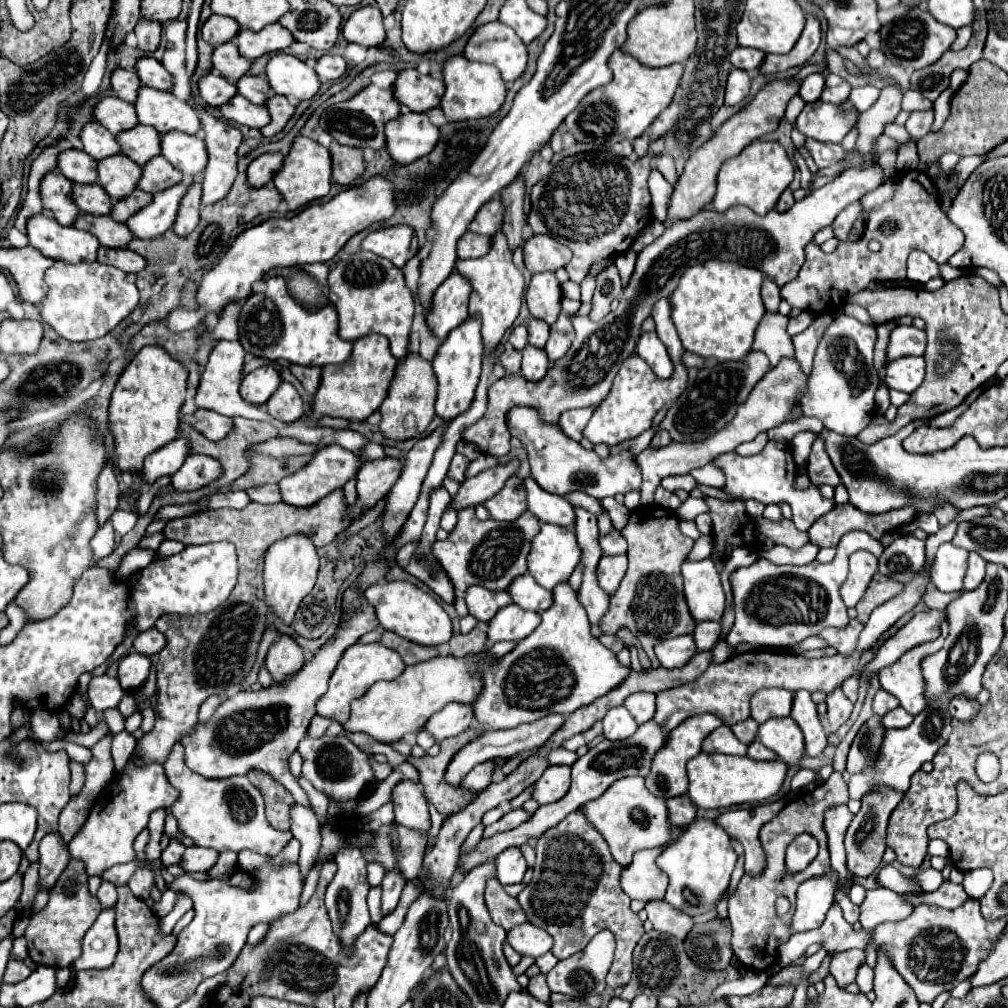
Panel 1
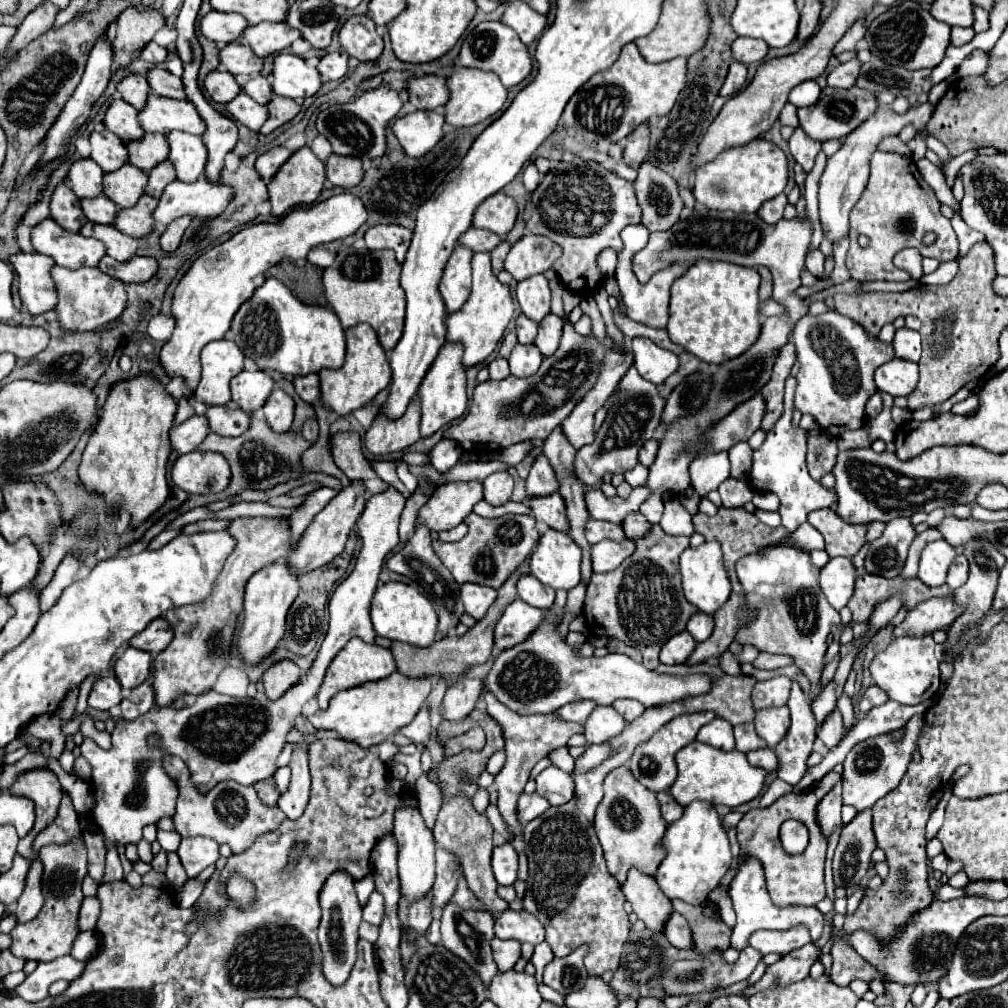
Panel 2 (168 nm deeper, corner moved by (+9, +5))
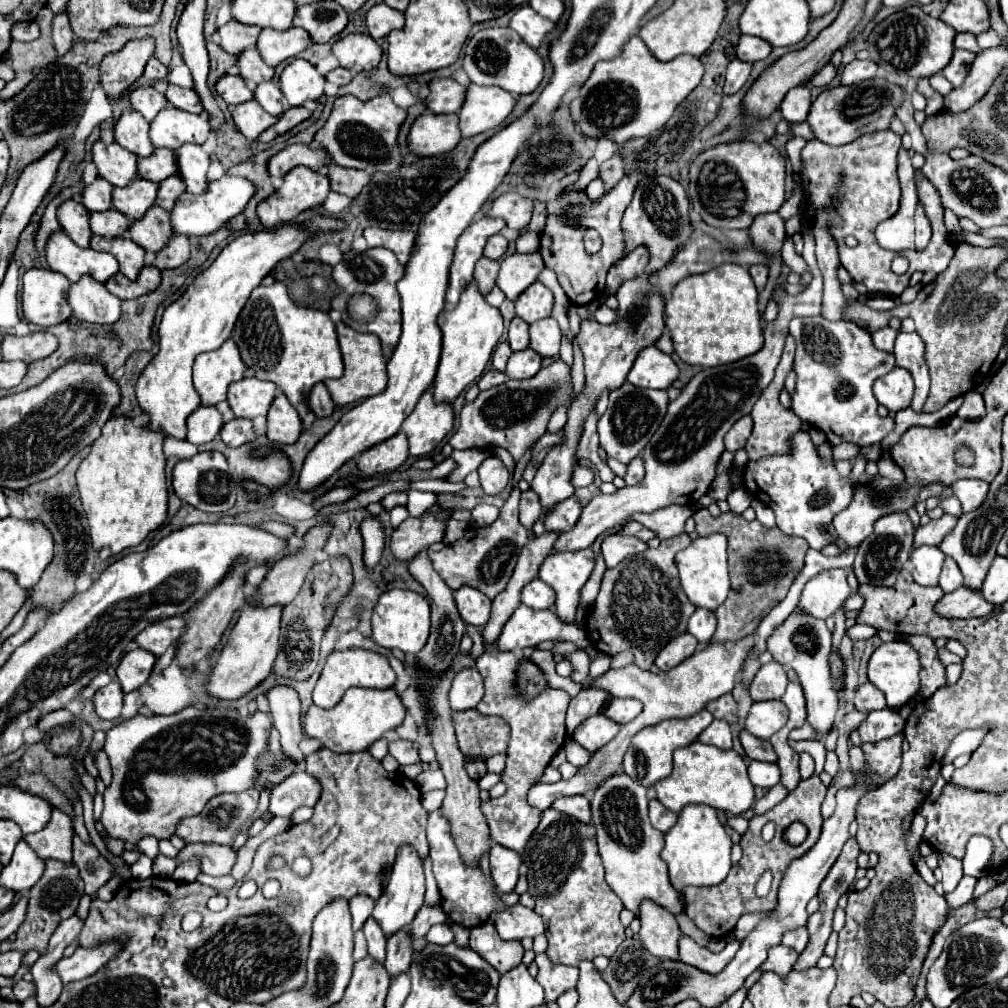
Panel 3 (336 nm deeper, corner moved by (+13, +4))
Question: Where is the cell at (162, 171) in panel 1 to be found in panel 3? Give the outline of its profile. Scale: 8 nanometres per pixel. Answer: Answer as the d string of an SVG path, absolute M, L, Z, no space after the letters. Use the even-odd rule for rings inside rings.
M174 175L174 177L168 177L160 183L158 187L158 199L156 199L156 205L158 207L164 207L166 211L172 211L176 199L186 191L184 187L184 181L180 179L180 175Z

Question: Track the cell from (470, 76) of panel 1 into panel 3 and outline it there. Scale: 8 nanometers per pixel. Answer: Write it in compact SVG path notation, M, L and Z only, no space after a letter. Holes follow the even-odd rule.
M470 83L466 101L460 109L462 137L474 137L504 123L514 111L516 99L516 95L500 87L480 87Z

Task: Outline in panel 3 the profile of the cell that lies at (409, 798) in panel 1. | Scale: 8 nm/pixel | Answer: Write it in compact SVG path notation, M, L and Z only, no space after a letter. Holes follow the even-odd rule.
M404 845L398 851L396 865L390 873L388 885L386 885L382 897L374 905L372 917L374 917L376 923L380 923L380 929L384 931L384 935L392 937L394 933L406 929L412 923L412 919L418 913L418 909L422 907L422 903L424 903L424 867L422 867L422 859L416 855L416 851L412 851L412 847Z

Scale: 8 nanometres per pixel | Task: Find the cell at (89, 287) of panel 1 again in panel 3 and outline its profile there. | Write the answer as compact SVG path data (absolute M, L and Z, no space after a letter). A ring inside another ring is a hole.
M84 275L78 283L68 289L68 303L74 315L88 323L112 325L120 319L120 299L108 293L108 289L96 279Z

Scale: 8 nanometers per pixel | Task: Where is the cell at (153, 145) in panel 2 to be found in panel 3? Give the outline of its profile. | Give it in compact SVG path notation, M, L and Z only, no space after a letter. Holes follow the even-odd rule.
M156 149L150 157L144 157L138 161L138 175L142 179L160 183L172 175L178 175L176 167L176 155L168 149Z

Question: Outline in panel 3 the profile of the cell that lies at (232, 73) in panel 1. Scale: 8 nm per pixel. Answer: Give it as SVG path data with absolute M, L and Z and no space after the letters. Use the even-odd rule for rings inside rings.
M246 49L238 57L238 69L240 69L240 77L254 85L274 79L274 69L270 65L266 65L264 59L260 59L258 49Z

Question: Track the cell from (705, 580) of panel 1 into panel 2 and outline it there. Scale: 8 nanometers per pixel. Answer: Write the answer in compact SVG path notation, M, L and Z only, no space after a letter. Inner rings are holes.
M704 542L698 548L686 548L680 556L680 574L686 600L704 614L714 614L714 610L720 608L730 596L730 580L722 564L722 550L718 542Z

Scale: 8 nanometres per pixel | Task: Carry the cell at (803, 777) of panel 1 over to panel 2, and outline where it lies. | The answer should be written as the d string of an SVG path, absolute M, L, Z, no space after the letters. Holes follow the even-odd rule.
M798 682L792 684L788 708L792 724L784 740L774 748L774 752L778 756L778 778L794 786L808 770L806 760L816 738L816 720L810 710L808 696L800 690Z

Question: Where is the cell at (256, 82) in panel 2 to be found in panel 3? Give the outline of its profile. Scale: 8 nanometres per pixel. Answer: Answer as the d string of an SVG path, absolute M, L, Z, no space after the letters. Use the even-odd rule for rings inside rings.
M276 81L260 83L258 89L254 91L254 99L274 117L280 117L288 109L288 105L284 103L284 95L282 95Z

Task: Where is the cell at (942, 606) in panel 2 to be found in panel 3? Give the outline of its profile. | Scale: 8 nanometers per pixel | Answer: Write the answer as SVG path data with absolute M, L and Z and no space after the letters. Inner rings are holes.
M960 587L948 595L944 595L936 603L936 611L948 619L972 619L989 615L995 605L984 599L980 591L972 591L968 587Z

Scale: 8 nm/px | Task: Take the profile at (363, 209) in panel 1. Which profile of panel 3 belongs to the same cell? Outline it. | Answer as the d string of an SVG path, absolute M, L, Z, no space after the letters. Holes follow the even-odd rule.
M314 217L304 227L284 225L284 227L278 227L276 231L244 233L222 249L222 253L216 257L216 261L206 271L202 271L202 275L198 275L194 279L194 283L186 289L186 293L180 299L176 299L170 307L166 307L160 327L158 327L160 329L160 351L154 355L154 359L142 371L142 375L138 377L138 383L136 383L136 401L138 401L140 409L148 415L148 427L152 431L160 431L164 437L186 439L186 419L192 411L196 411L200 407L200 395L196 393L196 389L192 385L192 363L194 363L196 355L204 353L204 351L218 349L230 337L234 323L236 323L244 303L248 301L252 289L256 289L260 285L260 281L274 269L274 265L280 259L286 259L292 253L296 253L298 247L306 241L310 231L312 233L314 231L338 231L342 227L344 227L344 223L340 219Z

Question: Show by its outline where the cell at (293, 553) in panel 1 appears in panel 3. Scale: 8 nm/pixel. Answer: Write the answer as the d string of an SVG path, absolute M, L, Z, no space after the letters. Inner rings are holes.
M244 605L238 623L230 631L230 637L208 675L206 691L214 699L236 701L250 693L256 685L260 685L272 671L272 663L278 653L278 637L280 637L280 607L256 607Z

